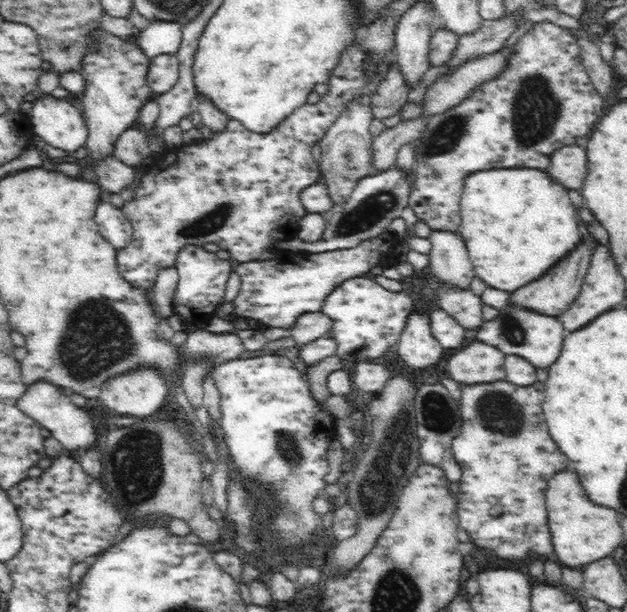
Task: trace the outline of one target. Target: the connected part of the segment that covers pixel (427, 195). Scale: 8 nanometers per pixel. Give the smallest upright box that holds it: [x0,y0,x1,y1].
[409,22,607,233]

